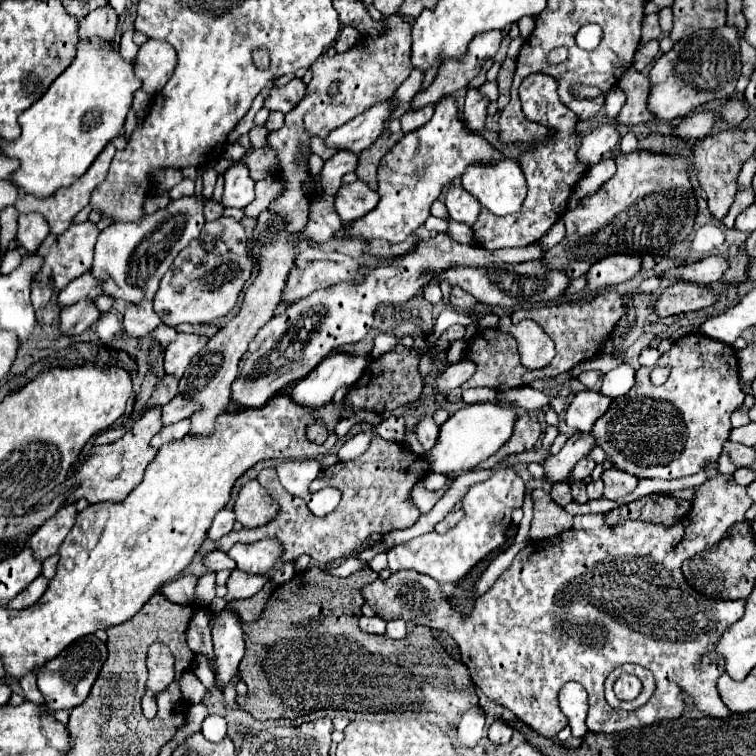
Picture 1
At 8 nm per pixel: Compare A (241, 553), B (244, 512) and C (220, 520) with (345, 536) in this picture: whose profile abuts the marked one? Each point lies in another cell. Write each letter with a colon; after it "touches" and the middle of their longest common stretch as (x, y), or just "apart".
A: touches (258, 540)
B: touches (274, 501)
C: touches (225, 534)

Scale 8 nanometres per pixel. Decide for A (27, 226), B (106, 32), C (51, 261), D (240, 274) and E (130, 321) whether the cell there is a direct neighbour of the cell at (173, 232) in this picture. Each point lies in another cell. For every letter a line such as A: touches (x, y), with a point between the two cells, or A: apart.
A: apart
B: apart
C: touches (92, 252)
D: touches (176, 258)
E: touches (139, 304)

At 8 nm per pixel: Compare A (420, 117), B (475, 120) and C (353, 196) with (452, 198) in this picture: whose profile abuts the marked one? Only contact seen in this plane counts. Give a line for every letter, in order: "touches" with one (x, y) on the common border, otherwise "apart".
A: apart
B: apart
C: apart

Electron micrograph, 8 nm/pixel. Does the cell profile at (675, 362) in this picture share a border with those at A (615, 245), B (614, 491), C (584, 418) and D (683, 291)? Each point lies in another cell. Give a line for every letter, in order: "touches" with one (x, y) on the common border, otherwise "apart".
A: apart
B: touches (627, 473)
C: touches (601, 415)
D: apart

